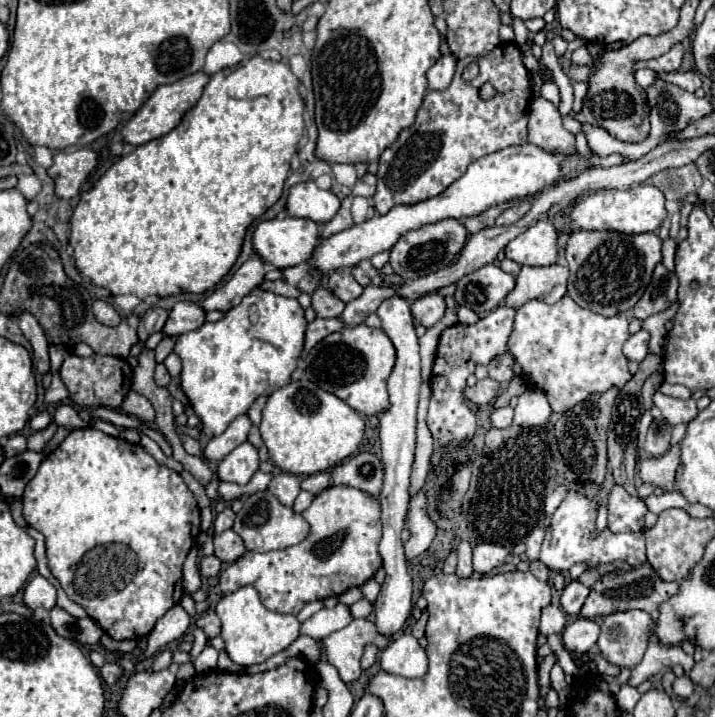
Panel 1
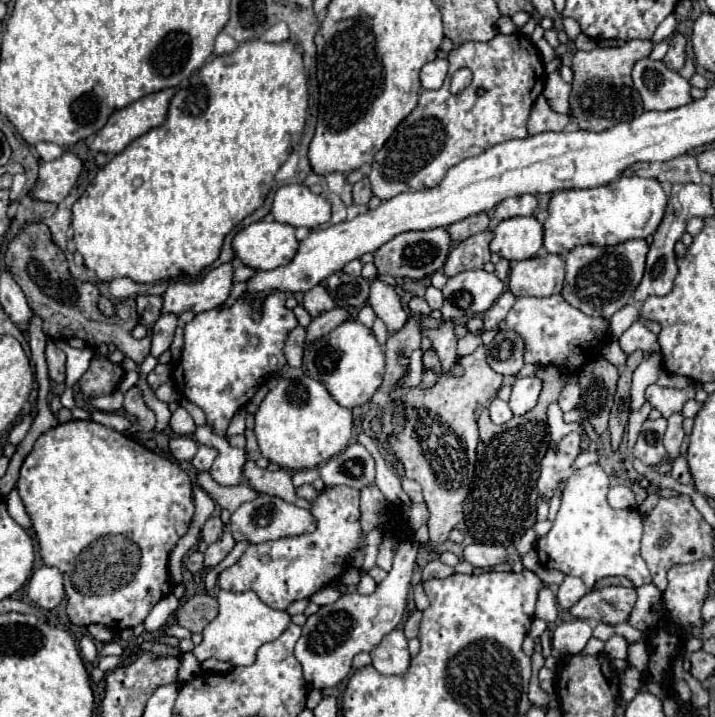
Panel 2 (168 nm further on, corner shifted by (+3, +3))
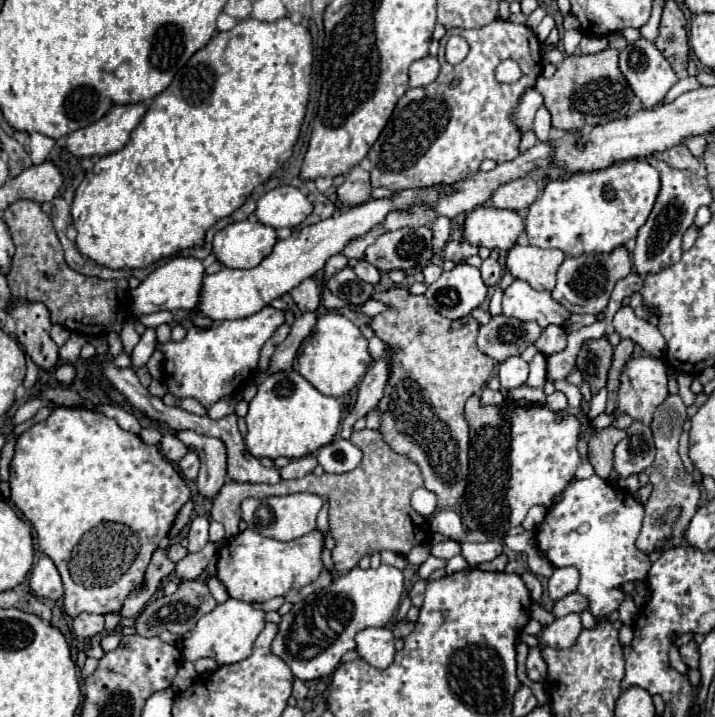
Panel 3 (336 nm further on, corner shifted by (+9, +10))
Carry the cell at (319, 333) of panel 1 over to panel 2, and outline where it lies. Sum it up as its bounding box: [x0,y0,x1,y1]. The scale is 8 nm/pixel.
[284,325,306,367]

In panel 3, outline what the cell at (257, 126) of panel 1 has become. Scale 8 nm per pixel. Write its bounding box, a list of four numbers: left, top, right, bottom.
[72,16,312,270]

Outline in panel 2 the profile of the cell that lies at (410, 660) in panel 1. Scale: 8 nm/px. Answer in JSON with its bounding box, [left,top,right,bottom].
[370,629,412,675]

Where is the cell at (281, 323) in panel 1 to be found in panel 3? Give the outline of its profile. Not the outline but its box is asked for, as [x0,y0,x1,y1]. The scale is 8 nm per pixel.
[156,308,284,408]

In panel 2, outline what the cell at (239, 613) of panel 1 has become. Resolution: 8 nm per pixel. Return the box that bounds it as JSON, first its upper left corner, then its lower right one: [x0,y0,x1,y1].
[194,591,292,665]

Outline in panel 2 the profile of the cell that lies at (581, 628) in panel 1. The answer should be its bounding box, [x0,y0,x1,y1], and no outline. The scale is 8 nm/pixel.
[552,619,592,653]

